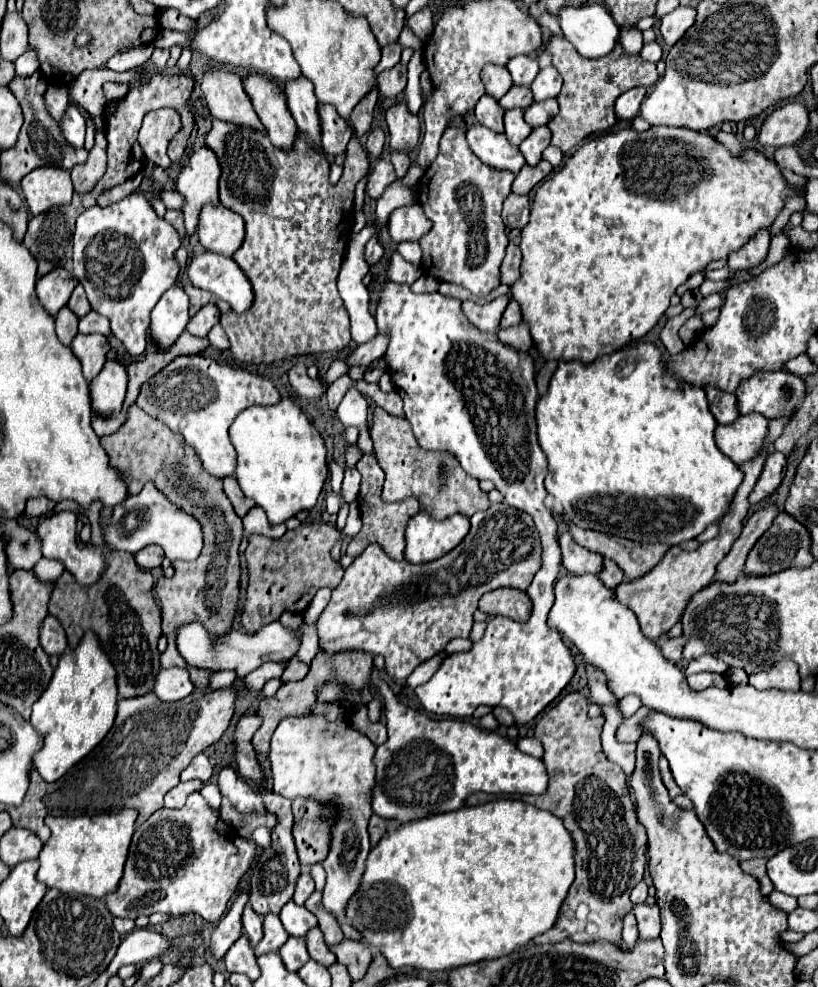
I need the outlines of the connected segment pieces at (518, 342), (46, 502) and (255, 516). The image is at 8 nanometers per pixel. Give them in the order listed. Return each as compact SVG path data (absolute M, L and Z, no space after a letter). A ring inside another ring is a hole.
M519 322L517 326L507 328L507 330L499 330L497 336L503 344L507 344L519 352L529 352L529 348L533 344L533 338L529 334L529 326L525 322Z
M37 496L37 498L31 498L27 500L27 508L25 508L25 514L27 516L41 516L49 510L55 508L57 502L53 502L51 498L45 498L45 496Z
M259 506L251 508L251 512L243 518L243 528L245 528L245 534L261 534L261 536L269 536L269 538L281 538L287 532L285 524L273 526L267 520L263 508L259 508Z

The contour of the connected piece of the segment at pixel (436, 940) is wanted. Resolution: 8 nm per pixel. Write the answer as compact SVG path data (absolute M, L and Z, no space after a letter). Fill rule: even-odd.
M495 800L479 806L463 806L455 812L425 816L425 820L411 820L411 824L401 824L397 830L385 834L377 846L371 848L367 860L365 860L365 872L359 890L355 896L351 896L347 904L347 920L349 924L363 936L363 940L375 948L379 954L385 956L387 964L391 968L401 966L413 966L423 970L449 970L457 966L465 966L479 960L491 960L507 956L509 952L525 946L535 936L547 932L559 914L559 906L563 904L571 884L575 878L575 862L573 862L573 840L571 834L565 830L563 820L553 816L547 810L539 810L531 804L525 804L521 800Z

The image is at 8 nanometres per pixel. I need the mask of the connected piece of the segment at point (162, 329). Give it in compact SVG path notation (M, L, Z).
M173 286L167 290L159 304L151 310L151 324L149 324L149 334L153 344L157 346L159 352L167 352L171 344L175 344L175 338L181 336L189 322L189 298L183 292L181 286Z

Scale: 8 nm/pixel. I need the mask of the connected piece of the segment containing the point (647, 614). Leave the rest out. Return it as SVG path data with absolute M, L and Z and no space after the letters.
M793 414L787 416L787 418L773 418L773 420L769 420L769 432L767 432L767 438L765 438L765 442L763 442L763 446L761 446L759 456L755 456L751 462L739 466L739 468L743 470L743 476L745 476L745 478L743 478L741 486L737 488L737 492L735 492L735 496L733 496L733 502L731 502L731 508L727 510L727 516L723 516L723 520L719 520L719 534L717 534L713 540L701 544L697 550L693 551L685 551L680 547L673 546L666 552L665 556L663 556L663 560L661 560L651 572L647 572L643 578L633 580L633 582L623 582L623 584L617 586L617 590L615 590L617 598L619 598L625 606L631 606L631 608L633 608L635 616L639 618L641 632L643 632L647 638L657 640L663 632L671 630L673 624L675 624L675 622L679 620L679 616L683 614L683 610L685 610L685 606L687 606L687 600L689 600L695 592L699 592L699 590L703 590L705 586L711 584L711 580L713 580L713 576L715 576L717 564L723 560L723 556L727 556L731 544L735 542L735 538L739 536L739 532L741 532L741 528L743 528L743 520L745 520L745 516L747 516L747 512L749 512L747 496L751 494L755 482L757 482L759 476L761 476L763 462L765 462L765 458L767 458L769 446L783 434L783 428L789 424L791 418L793 418Z

